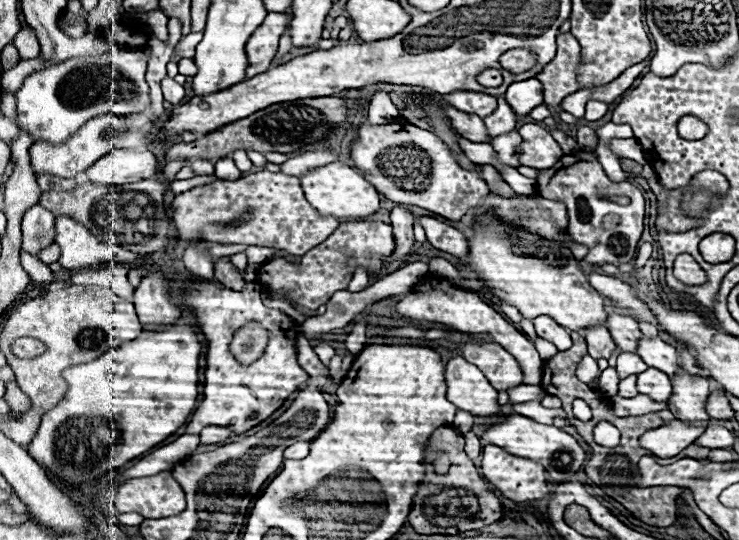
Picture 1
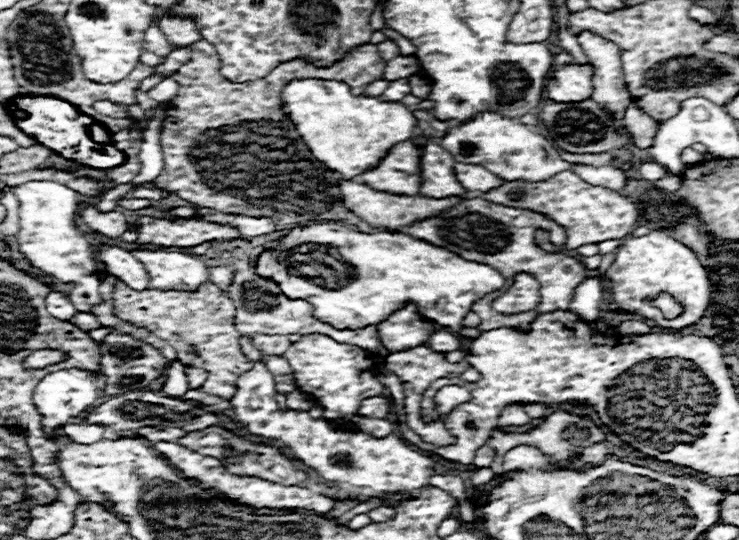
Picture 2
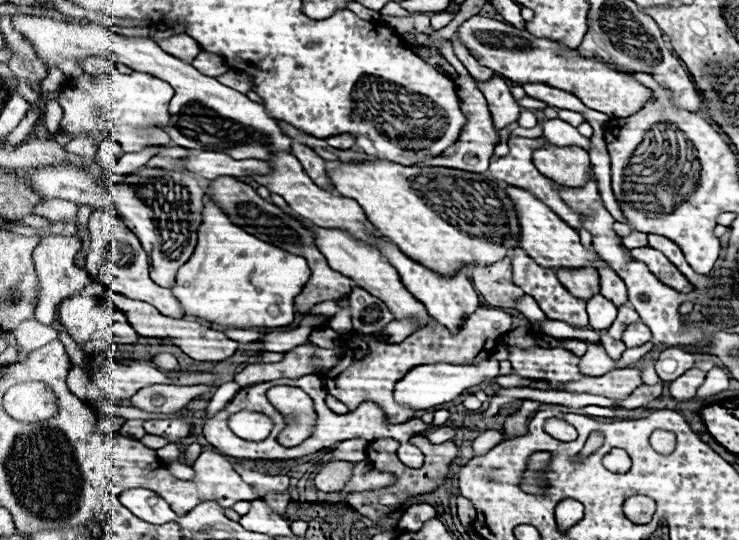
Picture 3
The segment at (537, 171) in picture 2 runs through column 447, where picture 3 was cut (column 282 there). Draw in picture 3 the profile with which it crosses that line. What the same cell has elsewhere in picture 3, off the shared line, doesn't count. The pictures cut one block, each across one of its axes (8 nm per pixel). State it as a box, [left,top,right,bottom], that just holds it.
[12,14,292,160]

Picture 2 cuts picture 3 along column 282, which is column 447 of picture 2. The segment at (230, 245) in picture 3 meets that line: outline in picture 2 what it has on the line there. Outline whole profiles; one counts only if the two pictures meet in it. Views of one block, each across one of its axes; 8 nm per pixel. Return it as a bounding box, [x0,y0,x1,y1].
[256,221,504,340]

